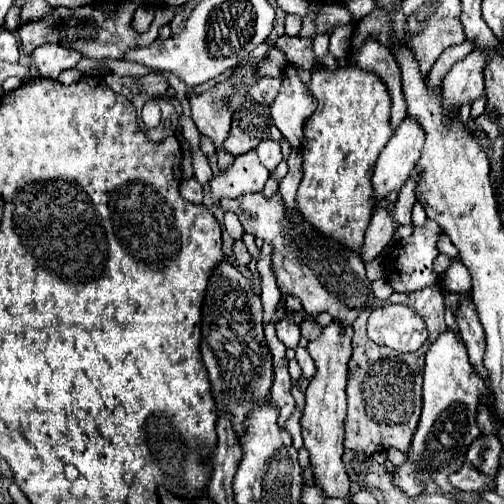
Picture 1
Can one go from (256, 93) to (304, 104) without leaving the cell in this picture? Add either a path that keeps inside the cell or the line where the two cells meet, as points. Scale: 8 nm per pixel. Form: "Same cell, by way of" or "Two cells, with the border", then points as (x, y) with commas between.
Two cells, with the border (270, 107), (273, 105), (273, 102), (275, 101), (277, 94), (279, 93), (282, 84), (282, 80), (280, 79), (280, 77)

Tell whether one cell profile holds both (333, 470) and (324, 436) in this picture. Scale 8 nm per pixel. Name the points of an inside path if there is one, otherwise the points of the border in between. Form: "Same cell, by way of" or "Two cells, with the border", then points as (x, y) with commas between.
Same cell, by way of (330, 452)

